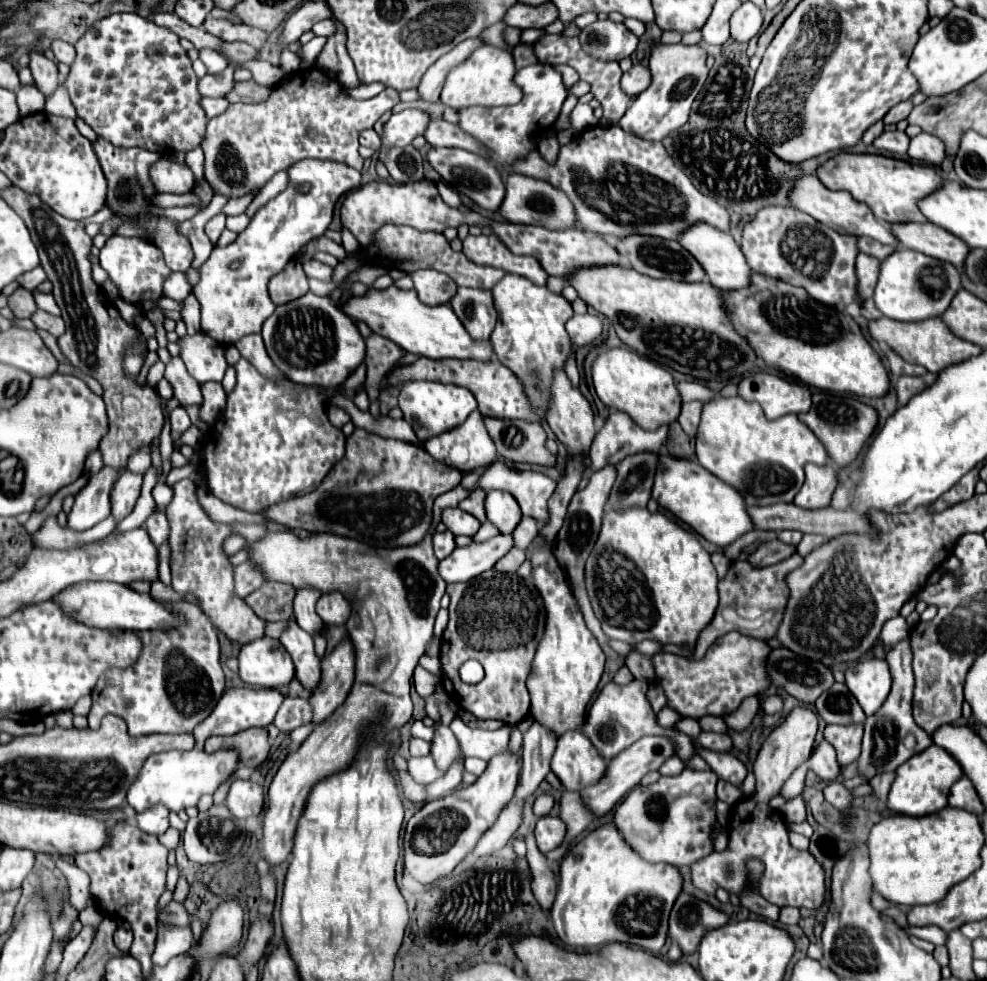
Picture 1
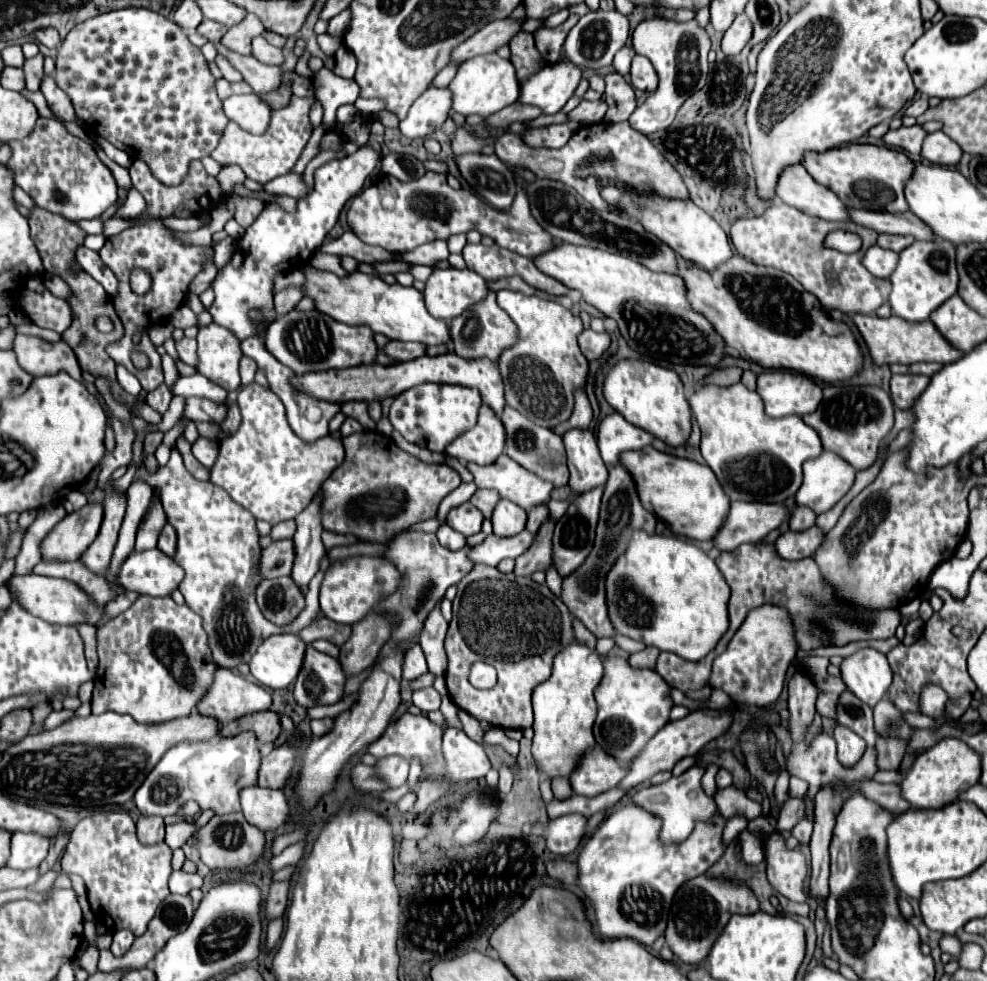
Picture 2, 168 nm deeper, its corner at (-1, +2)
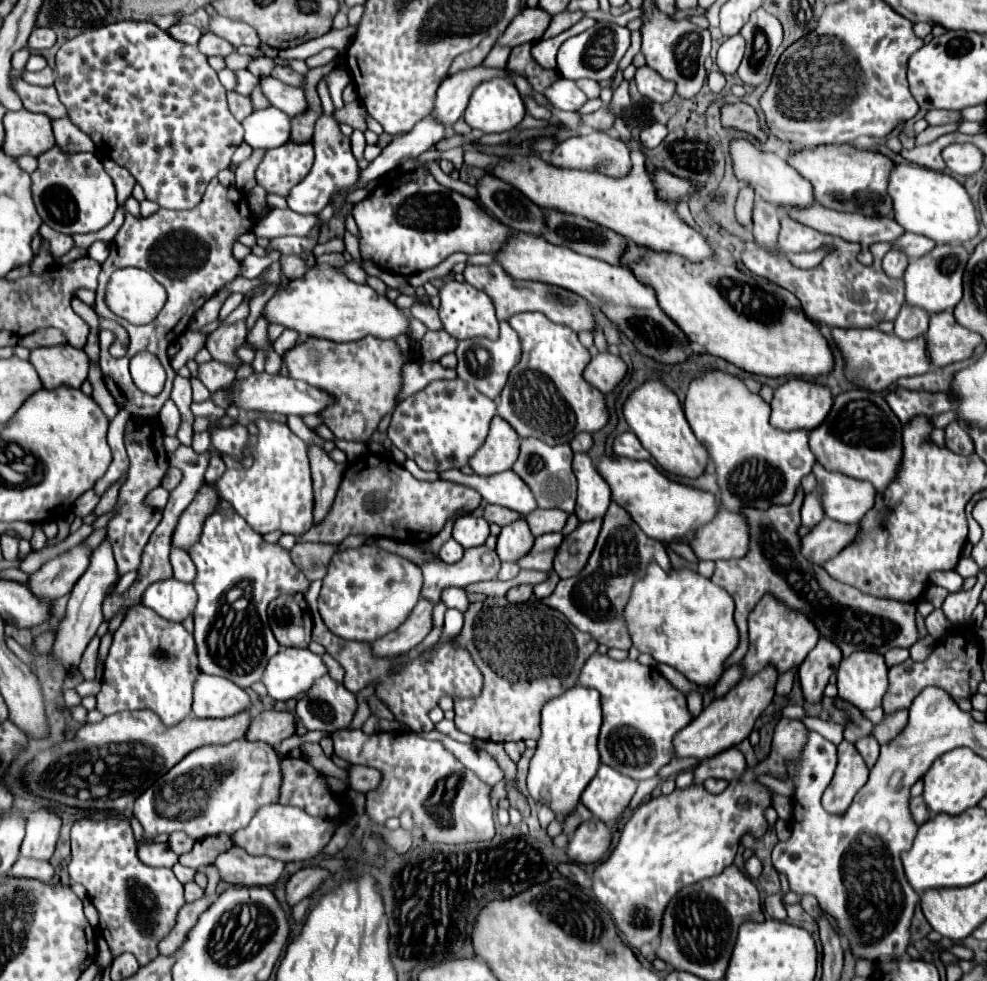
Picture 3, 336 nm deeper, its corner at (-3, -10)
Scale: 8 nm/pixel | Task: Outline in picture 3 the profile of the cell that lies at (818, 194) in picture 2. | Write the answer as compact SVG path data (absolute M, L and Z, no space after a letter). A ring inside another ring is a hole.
M732 138L730 140L730 156L732 156L732 168L734 176L750 186L758 198L774 204L774 206L810 206L814 204L812 198L812 186L806 182L792 166L788 166L778 154L766 152L758 148L758 142L750 138Z

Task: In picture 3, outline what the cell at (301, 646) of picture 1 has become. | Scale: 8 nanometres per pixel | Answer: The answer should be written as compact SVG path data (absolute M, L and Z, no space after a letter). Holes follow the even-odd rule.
M330 676L316 680L306 696L308 700L298 702L296 706L296 714L300 716L306 730L322 730L332 734L336 730L348 728L358 710L356 696L342 684L330 680Z

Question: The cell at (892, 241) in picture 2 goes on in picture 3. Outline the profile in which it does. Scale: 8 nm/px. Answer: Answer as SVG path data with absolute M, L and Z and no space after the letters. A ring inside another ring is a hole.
M904 232L904 236L900 236L900 240L894 242L894 246L900 248L900 250L904 250L910 256L910 260L916 260L916 258L928 254L936 246L936 242L928 240L926 236L920 236L920 234Z

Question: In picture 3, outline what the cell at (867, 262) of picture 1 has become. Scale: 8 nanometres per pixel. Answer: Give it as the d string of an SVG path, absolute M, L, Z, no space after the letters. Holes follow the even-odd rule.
M892 248L884 260L882 260L882 268L888 276L892 278L902 278L904 276L904 268L908 268L910 258L904 256L904 252L896 252L896 248Z

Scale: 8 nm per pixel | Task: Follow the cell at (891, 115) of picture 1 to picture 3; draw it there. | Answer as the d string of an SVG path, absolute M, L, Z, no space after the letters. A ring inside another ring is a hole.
M930 110L926 114L926 120L928 124L948 124L948 122L954 122L954 124L960 124L964 118L960 112L950 112L950 110Z

